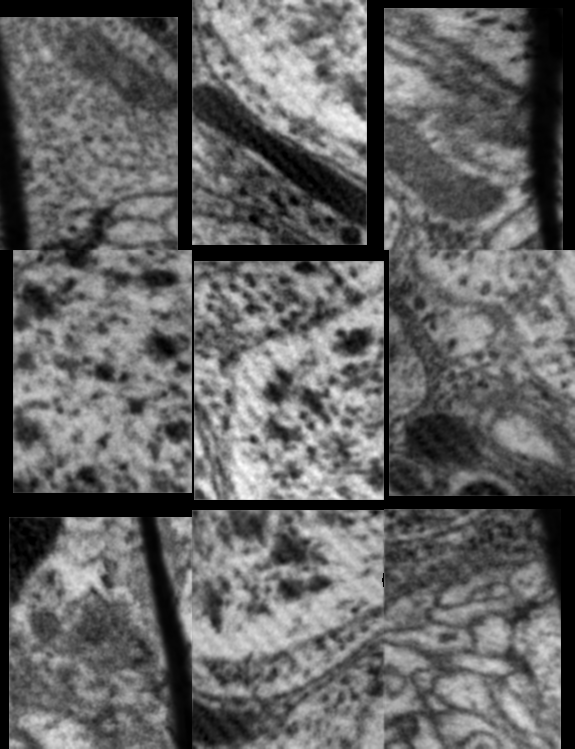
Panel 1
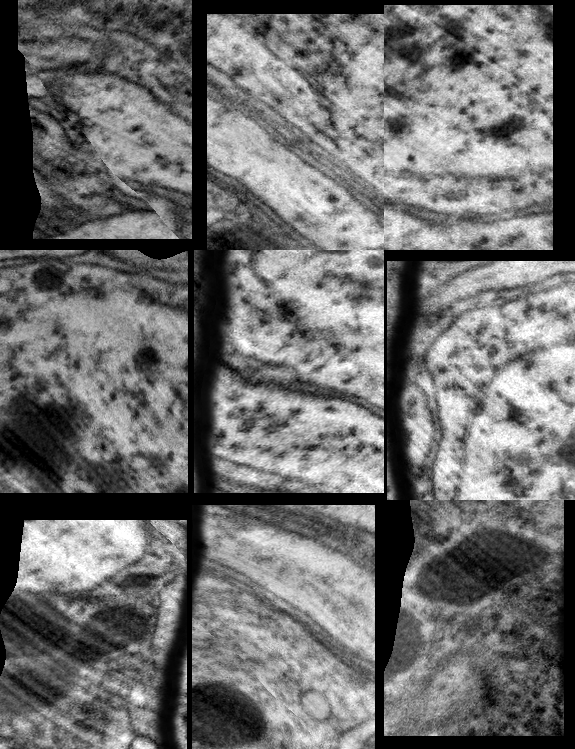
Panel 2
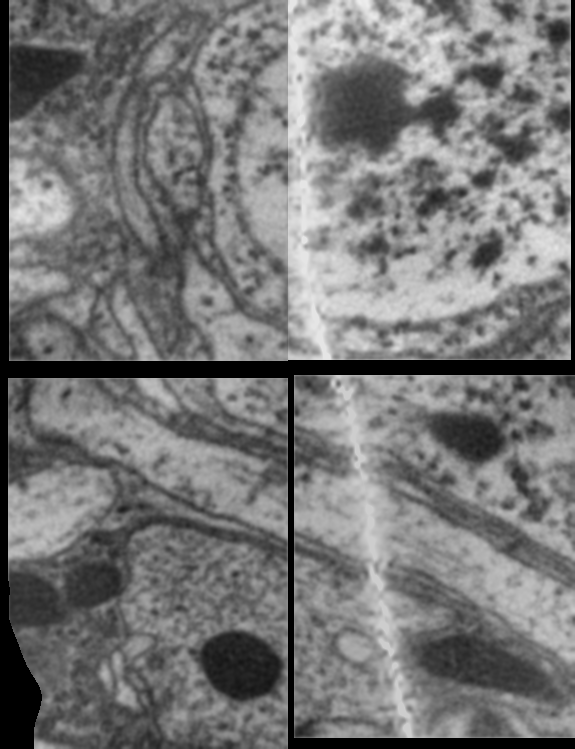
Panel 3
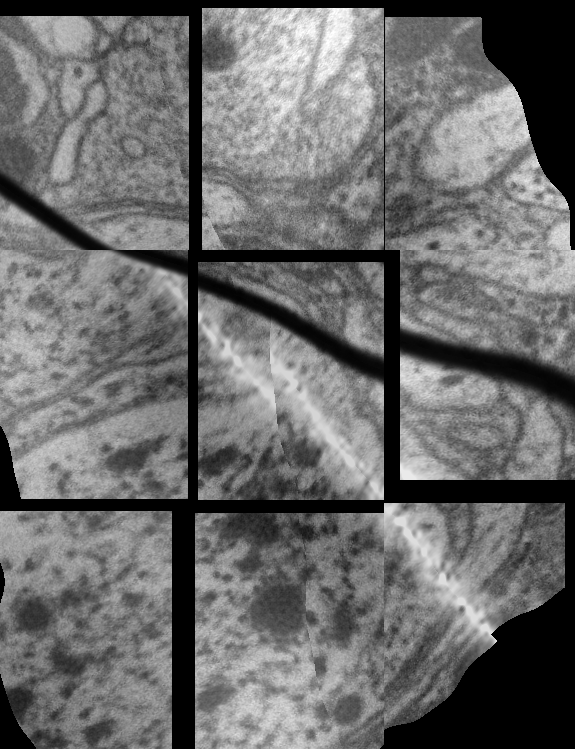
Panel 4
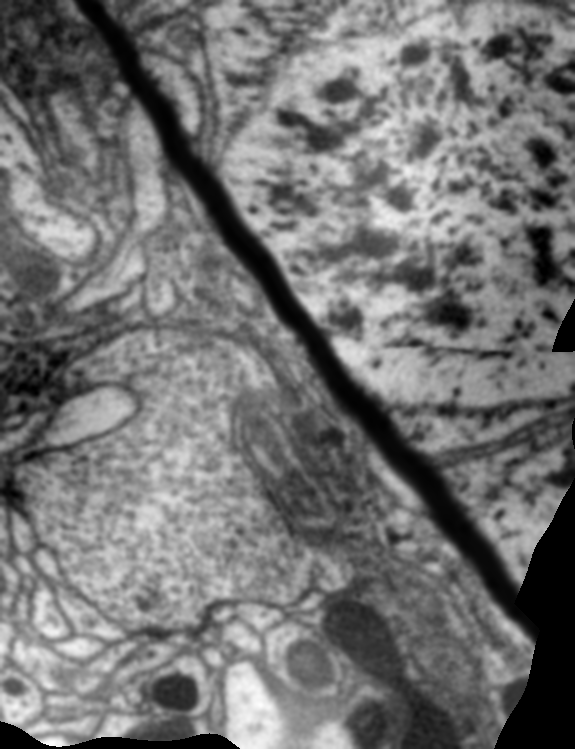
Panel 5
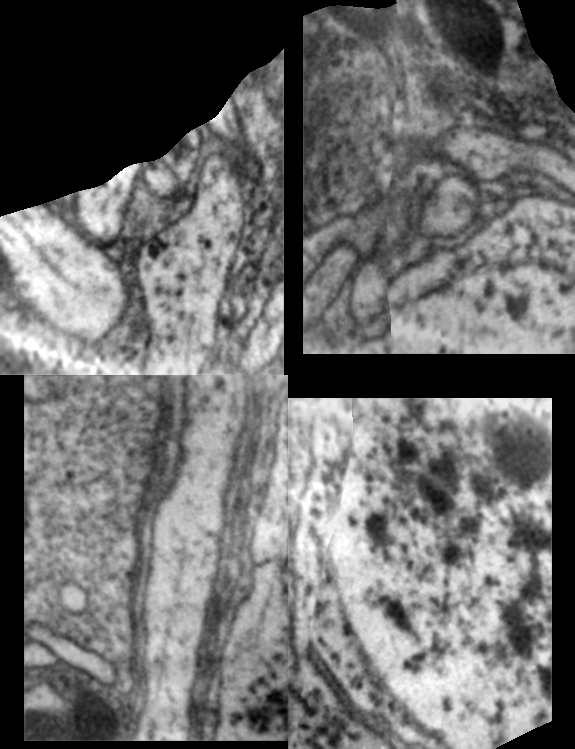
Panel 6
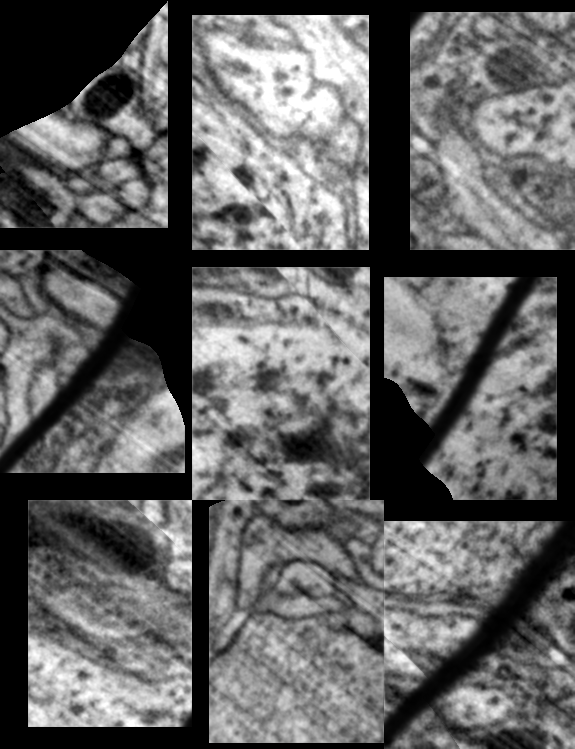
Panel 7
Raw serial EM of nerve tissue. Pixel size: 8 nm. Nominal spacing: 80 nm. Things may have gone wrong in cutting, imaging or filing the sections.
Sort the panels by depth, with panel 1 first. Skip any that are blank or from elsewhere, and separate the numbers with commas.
1, 5, 7, 4, 6, 2, 3

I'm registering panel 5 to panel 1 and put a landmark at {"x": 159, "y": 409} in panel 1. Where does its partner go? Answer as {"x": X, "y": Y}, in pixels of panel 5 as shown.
{"x": 524, "y": 211}

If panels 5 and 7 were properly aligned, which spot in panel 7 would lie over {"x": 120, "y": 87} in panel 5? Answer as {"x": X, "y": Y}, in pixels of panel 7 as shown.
{"x": 344, "y": 23}

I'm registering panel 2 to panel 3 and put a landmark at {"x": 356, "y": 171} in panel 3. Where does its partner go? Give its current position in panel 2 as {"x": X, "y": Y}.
{"x": 392, "y": 17}

